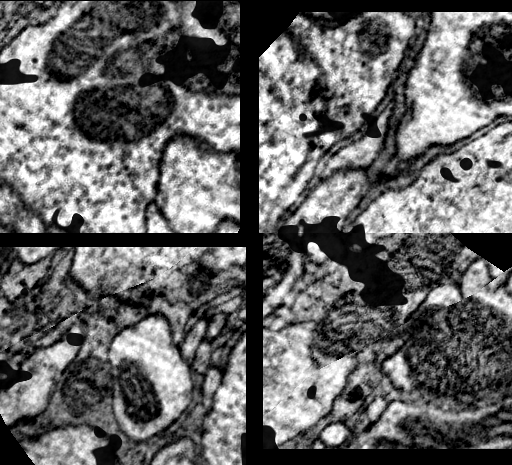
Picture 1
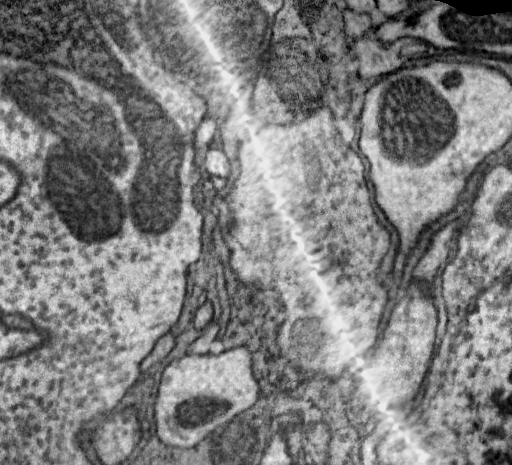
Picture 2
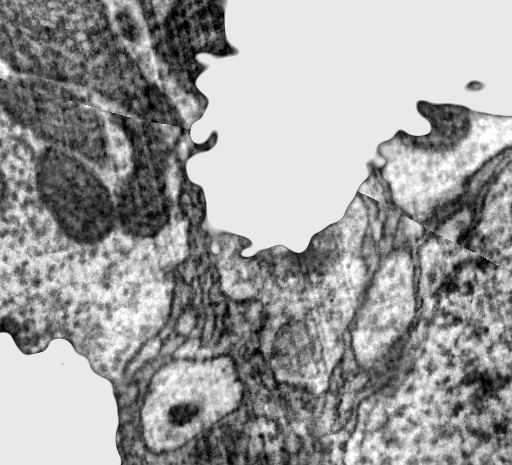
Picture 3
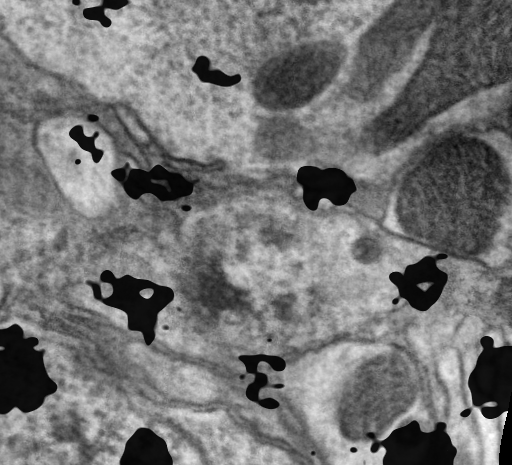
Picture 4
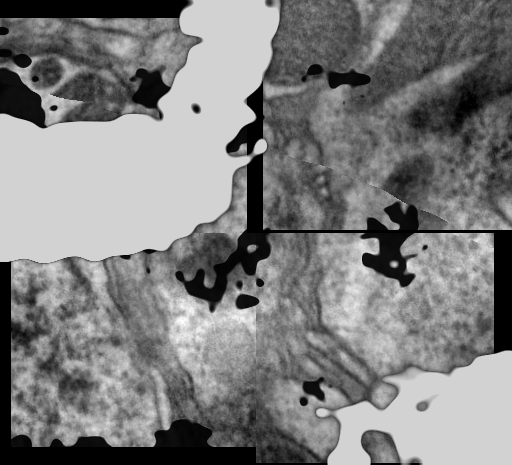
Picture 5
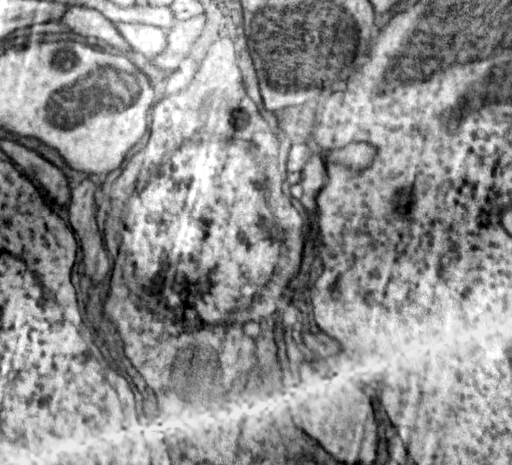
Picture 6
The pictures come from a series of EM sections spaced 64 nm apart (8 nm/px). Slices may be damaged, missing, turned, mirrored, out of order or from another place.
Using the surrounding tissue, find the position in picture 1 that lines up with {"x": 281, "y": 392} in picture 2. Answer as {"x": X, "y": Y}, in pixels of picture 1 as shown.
{"x": 103, "y": 320}

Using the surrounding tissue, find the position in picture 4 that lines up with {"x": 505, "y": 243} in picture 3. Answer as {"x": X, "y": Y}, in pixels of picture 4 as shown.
{"x": 233, "y": 464}

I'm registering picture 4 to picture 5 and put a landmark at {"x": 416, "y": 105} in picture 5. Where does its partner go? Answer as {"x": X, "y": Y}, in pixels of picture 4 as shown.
{"x": 388, "y": 74}

